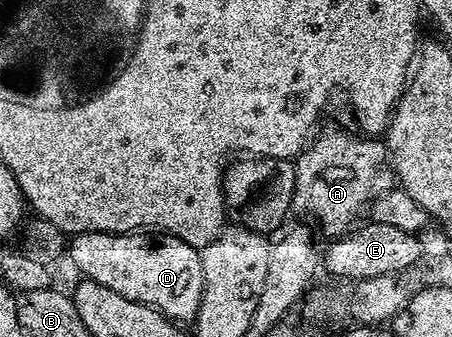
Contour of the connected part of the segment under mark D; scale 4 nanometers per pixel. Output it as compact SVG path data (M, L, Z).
M90 231L74 236L69 251L70 247L78 274L113 289L113 293L156 307L162 315L176 321L194 320L199 312L203 257L185 241L162 233L110 235L108 231Z

